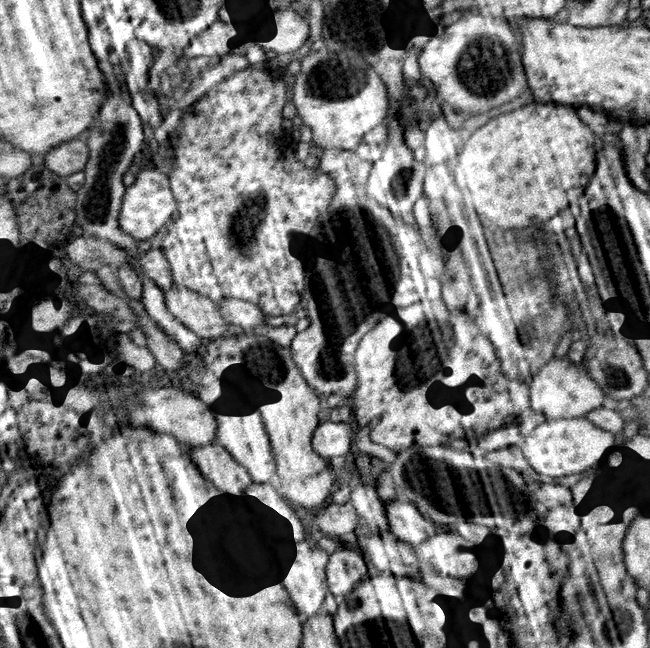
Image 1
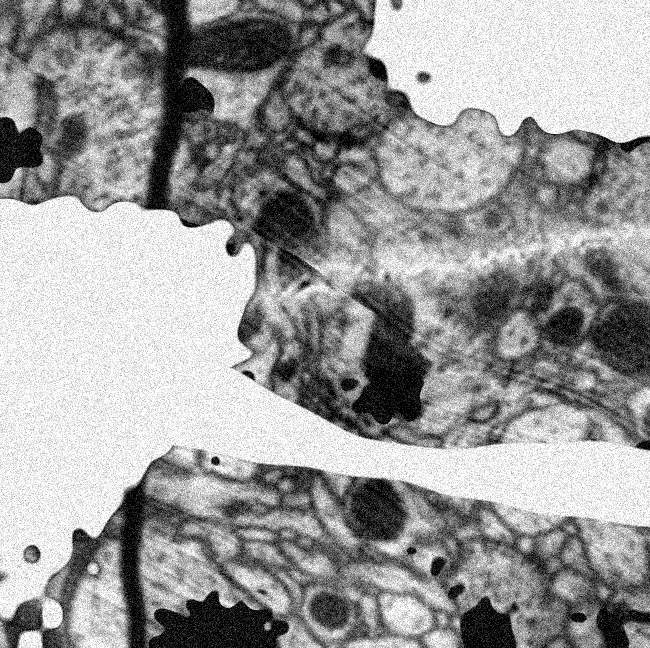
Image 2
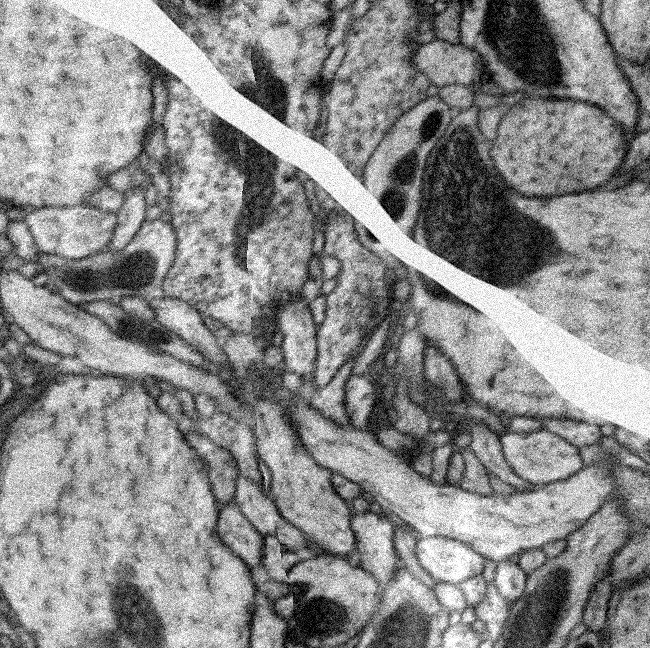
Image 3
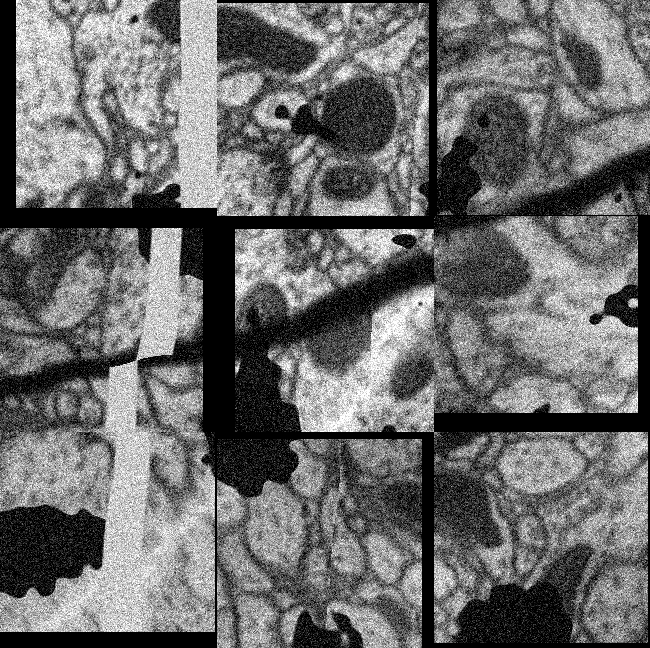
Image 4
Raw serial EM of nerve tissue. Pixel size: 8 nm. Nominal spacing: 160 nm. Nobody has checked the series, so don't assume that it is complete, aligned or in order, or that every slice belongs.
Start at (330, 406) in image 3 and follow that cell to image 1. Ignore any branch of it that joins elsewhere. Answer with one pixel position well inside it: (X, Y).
(332, 440)

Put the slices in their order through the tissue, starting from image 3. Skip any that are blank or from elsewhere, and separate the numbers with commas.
3, 4, 1, 2

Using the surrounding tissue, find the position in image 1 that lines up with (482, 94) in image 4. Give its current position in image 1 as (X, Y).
(479, 24)

